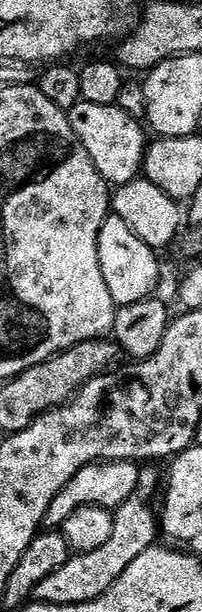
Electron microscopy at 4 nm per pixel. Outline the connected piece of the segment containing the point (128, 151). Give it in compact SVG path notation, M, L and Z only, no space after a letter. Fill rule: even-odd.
M81 100L74 109L67 111L70 124L82 144L82 148L86 148L86 152L90 152L90 160L94 164L94 168L98 168L100 175L113 187L124 186L127 182L133 182L135 178L141 177L144 169L146 149L146 139L144 140L145 127L142 125L142 122L142 127L140 127L139 120L131 118L122 107L123 105L120 104L103 106L102 104L90 104Z

